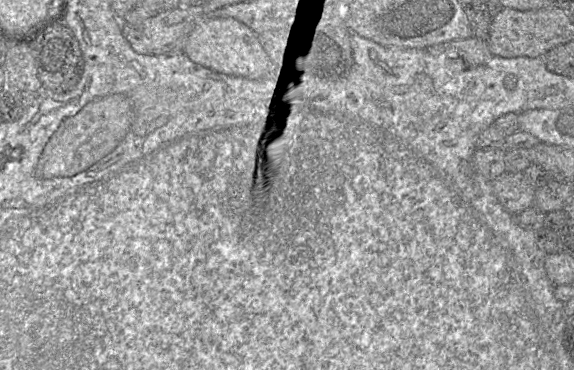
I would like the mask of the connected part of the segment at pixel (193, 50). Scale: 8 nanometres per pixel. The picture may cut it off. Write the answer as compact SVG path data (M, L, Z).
M201 17L195 23L183 48L192 61L217 72L258 78L270 70L270 61L259 35L235 18Z

